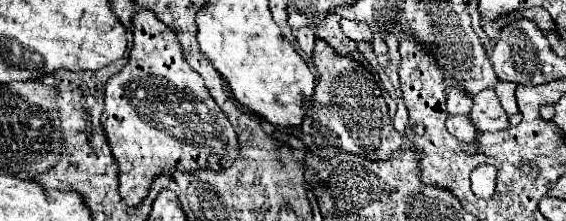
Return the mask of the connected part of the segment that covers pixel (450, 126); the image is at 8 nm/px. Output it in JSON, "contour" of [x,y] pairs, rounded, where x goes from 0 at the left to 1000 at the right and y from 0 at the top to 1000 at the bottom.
{"contour":[[[823,520],[792,529],[788,584],[795,611],[802,611],[809,638],[816,638],[816,656],[823,656],[823,674],[830,674],[830,692],[837,692],[837,620],[845,611],[845,593],[834,575],[834,557]]]}

